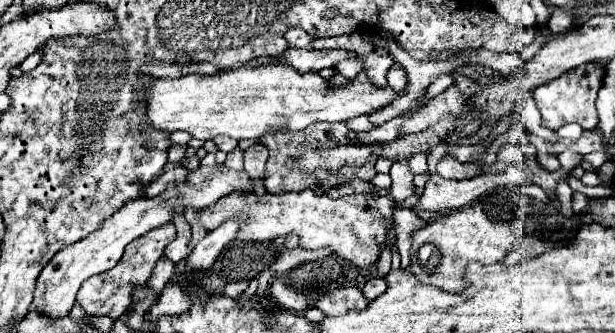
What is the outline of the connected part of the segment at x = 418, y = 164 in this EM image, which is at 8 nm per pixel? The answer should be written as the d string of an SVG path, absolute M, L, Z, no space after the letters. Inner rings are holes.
M424 153L414 155L414 157L410 159L410 169L412 169L412 173L428 173L426 159L428 159L428 155L424 155Z

